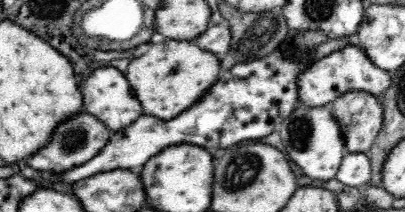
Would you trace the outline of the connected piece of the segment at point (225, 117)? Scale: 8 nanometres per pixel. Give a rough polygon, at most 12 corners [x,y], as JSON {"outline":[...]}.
{"outline":[[316,46],[243,59],[173,120],[143,114],[57,184],[143,166],[175,144],[269,136],[301,105]]}

